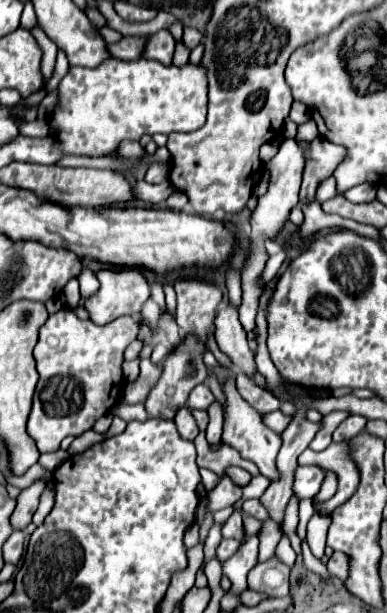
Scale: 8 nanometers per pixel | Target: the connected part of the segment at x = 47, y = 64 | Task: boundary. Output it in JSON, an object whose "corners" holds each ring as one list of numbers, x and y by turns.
{"corners":[[38,26,32,30,32,34,34,34,34,38,40,42,42,52,44,52,44,56,42,56,42,74,46,76,46,80,50,80,52,70,54,70,54,62,56,62,56,52,58,52,58,48,52,46,50,38,48,38]]}

